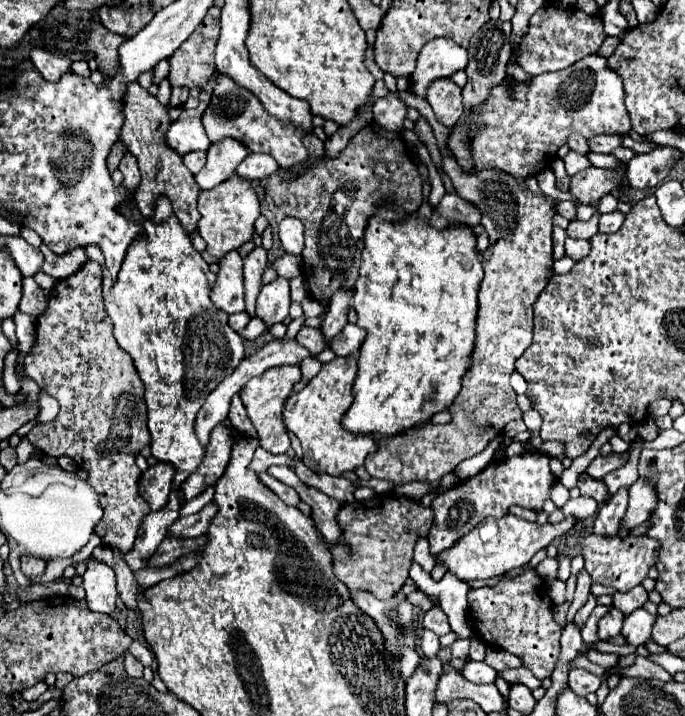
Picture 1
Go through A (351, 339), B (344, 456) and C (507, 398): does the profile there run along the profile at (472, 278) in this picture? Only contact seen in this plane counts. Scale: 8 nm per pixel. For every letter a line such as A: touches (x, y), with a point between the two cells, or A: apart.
A: touches (364, 336)
B: touches (350, 405)
C: touches (475, 334)

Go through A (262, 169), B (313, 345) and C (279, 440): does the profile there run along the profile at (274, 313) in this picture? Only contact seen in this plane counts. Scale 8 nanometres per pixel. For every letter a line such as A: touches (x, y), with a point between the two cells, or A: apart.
A: apart
B: apart
C: apart

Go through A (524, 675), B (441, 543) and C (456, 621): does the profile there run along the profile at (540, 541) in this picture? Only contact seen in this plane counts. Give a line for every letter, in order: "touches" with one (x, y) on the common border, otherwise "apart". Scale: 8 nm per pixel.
A: apart
B: touches (470, 530)
C: touches (456, 575)

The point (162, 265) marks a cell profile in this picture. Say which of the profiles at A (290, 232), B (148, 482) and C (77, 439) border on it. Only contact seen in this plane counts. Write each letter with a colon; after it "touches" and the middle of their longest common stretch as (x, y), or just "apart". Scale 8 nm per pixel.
A: apart
B: touches (173, 471)
C: touches (127, 354)

